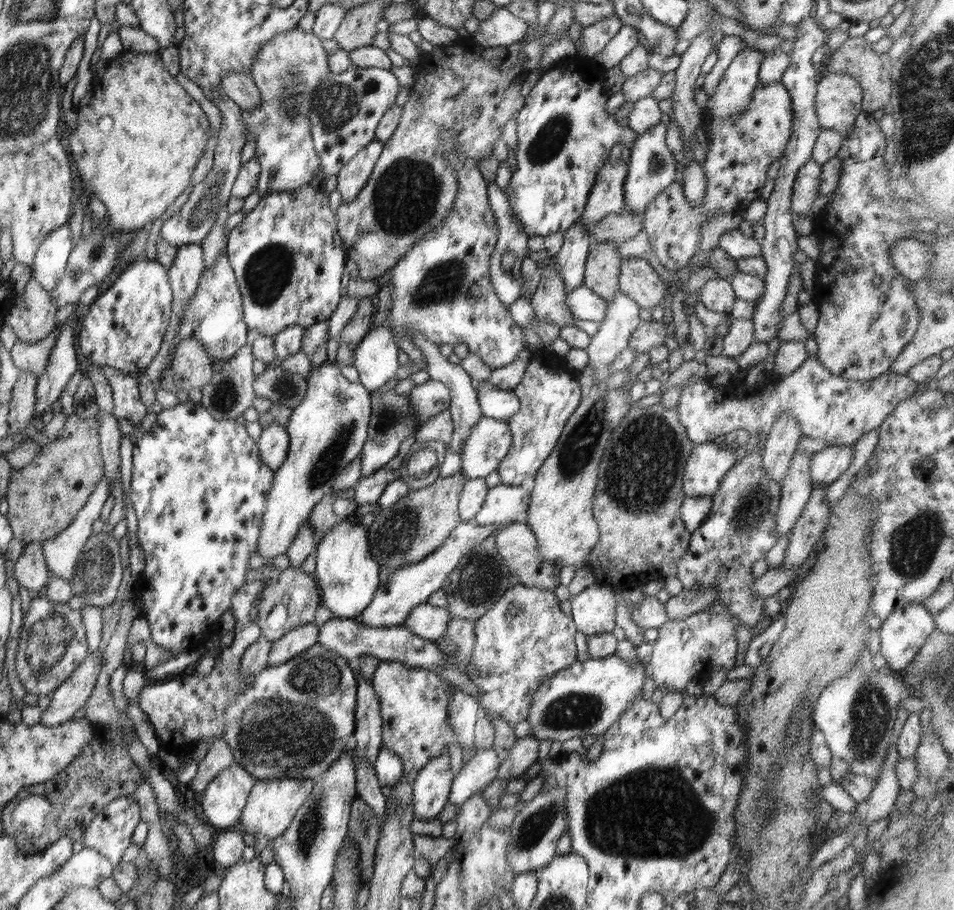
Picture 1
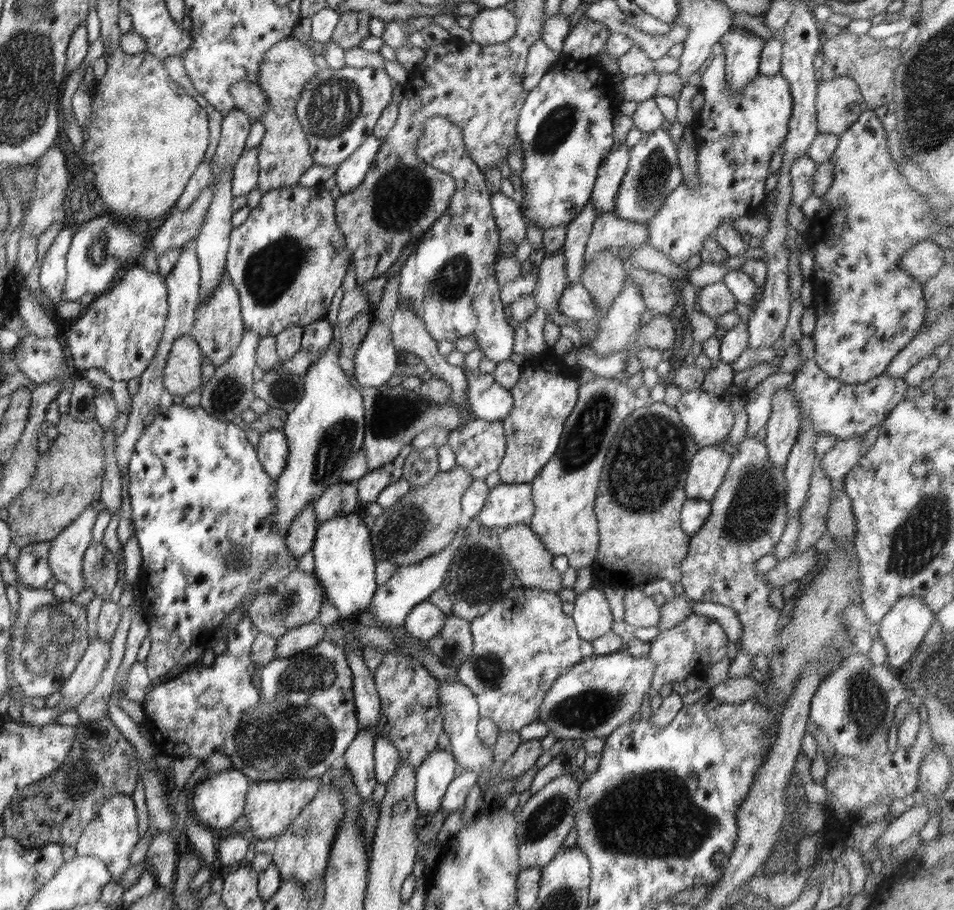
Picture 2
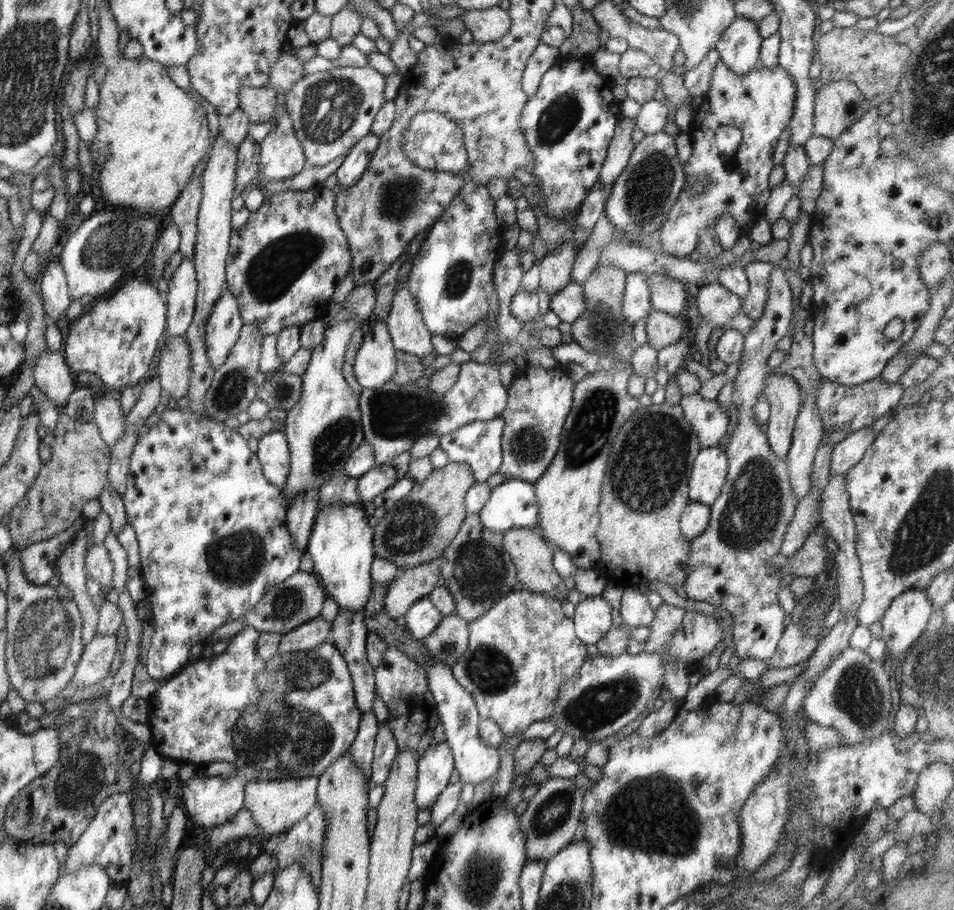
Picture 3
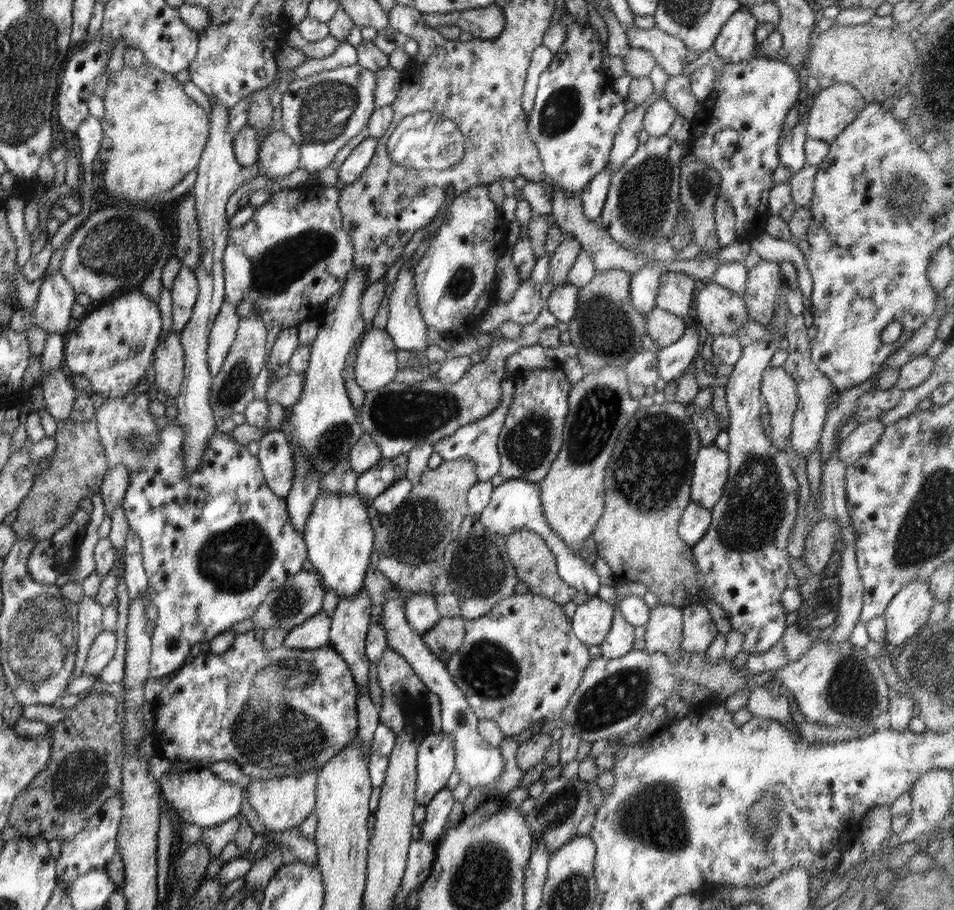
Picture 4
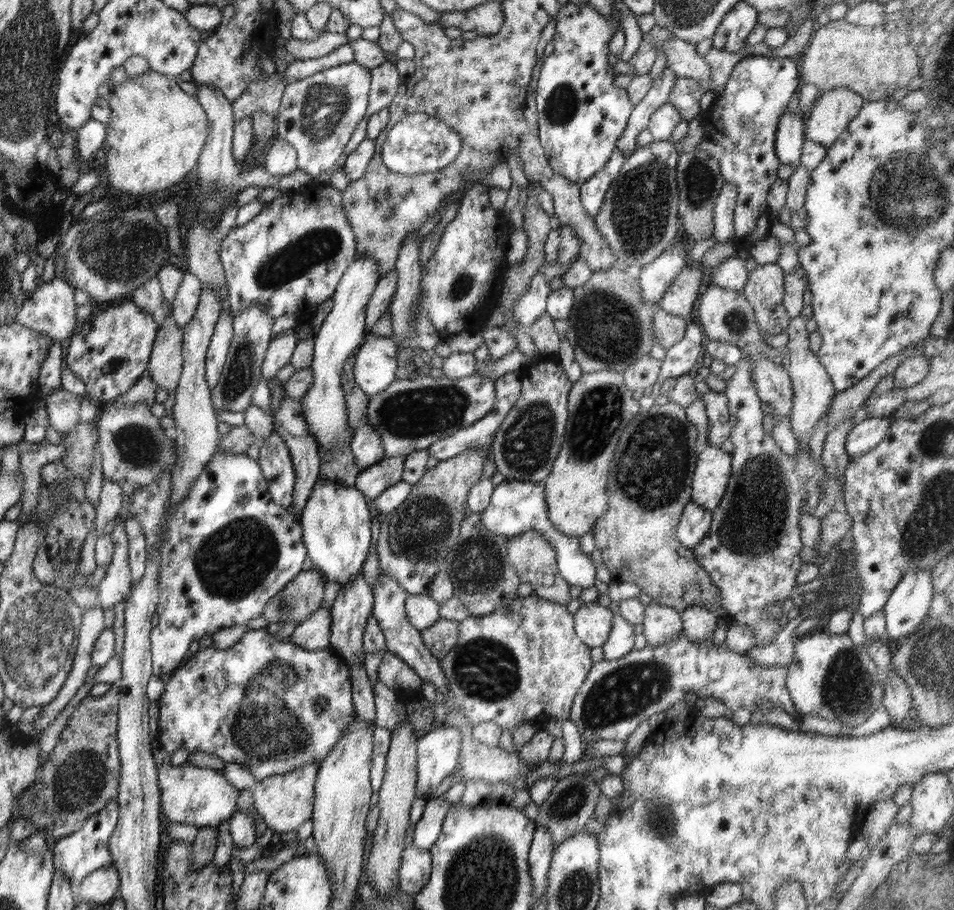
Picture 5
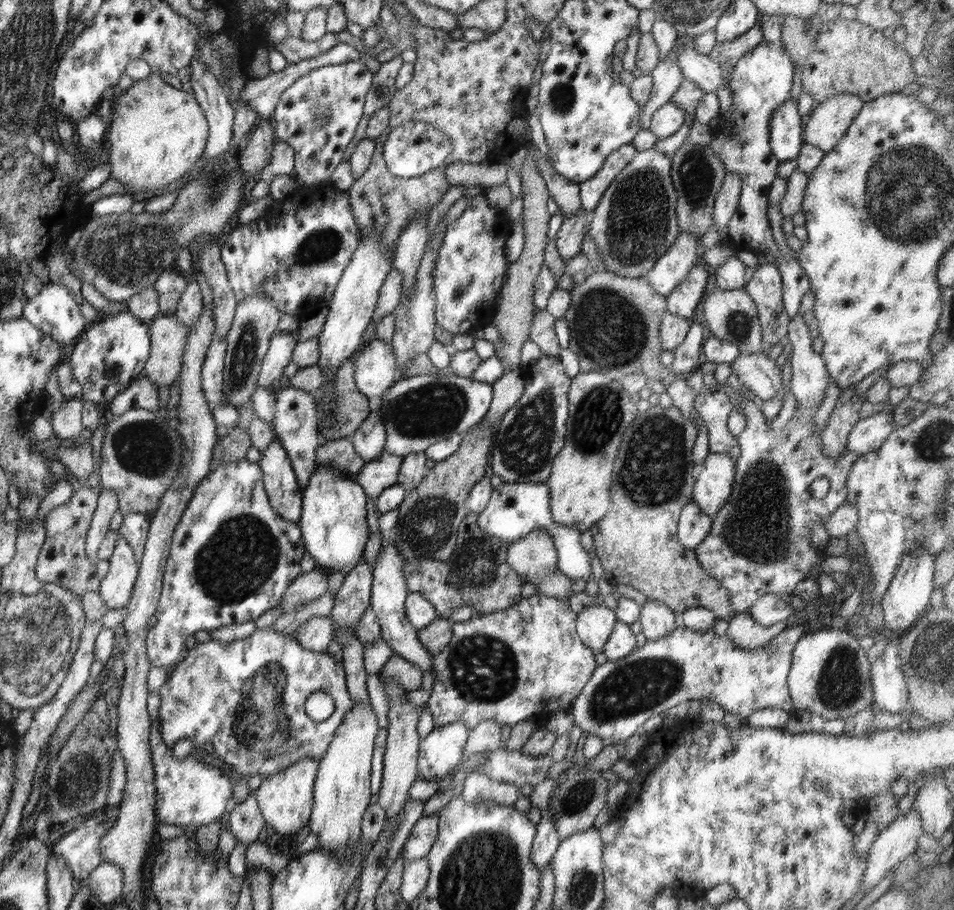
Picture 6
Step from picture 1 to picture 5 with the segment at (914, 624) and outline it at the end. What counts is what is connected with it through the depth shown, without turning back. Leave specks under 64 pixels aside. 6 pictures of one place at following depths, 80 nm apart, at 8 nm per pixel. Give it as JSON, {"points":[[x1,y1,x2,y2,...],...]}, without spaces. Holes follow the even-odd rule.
{"points":[[930,569,908,571,898,581,882,607,893,646,924,622,934,593]]}

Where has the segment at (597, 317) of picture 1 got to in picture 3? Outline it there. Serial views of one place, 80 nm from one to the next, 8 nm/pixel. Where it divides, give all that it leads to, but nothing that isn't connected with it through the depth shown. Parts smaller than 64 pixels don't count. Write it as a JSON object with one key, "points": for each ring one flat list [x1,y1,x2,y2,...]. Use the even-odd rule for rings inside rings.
{"points":[[570,281,556,295,552,295,549,300,549,309,555,312,561,322,574,324,580,315,585,311,584,295,582,284]]}

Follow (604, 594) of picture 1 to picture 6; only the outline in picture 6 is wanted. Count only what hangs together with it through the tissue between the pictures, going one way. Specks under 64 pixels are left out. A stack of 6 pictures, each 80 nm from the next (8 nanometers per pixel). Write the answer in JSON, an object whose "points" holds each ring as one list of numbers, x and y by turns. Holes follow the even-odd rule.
{"points":[[604,604,586,606,577,614,576,630,582,642,599,653,603,652,617,621,615,612]]}

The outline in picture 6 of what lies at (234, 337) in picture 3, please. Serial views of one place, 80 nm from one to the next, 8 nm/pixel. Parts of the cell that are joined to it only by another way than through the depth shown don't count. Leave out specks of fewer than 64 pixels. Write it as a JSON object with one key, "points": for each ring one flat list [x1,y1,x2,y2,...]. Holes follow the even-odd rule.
{"points":[[227,335,214,336,205,354,201,368,201,387,210,408,226,405,224,402,224,361,227,349]]}

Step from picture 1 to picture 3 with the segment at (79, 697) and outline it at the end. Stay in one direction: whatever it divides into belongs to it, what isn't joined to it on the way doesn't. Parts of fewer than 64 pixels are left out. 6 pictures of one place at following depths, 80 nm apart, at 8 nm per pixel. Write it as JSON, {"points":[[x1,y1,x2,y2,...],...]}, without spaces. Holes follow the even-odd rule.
{"points":[[117,635,95,636,83,648,77,664,74,681,77,690,101,683,109,674,114,655,117,651]]}

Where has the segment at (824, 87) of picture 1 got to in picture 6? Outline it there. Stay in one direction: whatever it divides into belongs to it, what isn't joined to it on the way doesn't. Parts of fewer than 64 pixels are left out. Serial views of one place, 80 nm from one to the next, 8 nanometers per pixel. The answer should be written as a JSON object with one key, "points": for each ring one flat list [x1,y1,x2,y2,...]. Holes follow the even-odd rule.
{"points":[[835,94,815,105,804,124,803,142,830,152,846,134,864,103,856,95]]}

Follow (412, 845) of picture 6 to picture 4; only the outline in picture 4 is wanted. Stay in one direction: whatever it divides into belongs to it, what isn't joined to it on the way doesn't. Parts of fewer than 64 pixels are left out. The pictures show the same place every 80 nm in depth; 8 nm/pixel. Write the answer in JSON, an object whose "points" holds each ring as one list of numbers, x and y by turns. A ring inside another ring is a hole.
{"points":[[444,788,439,794,425,806,425,817,420,824,421,840,424,842,436,842,445,832,444,826,448,822,448,814,452,805,457,800,453,797,450,789]]}

